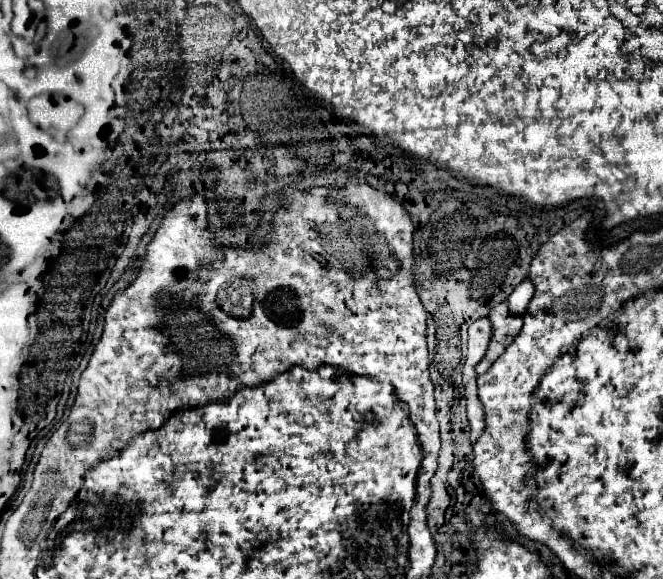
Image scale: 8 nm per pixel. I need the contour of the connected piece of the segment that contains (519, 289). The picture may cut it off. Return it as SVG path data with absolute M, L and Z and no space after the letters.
M525 279L525 281L521 281L515 289L513 289L513 293L511 293L511 297L509 297L509 311L511 313L525 313L527 311L527 305L529 305L529 301L531 301L531 297L533 297L533 293L535 293L535 287L531 285L531 279Z

